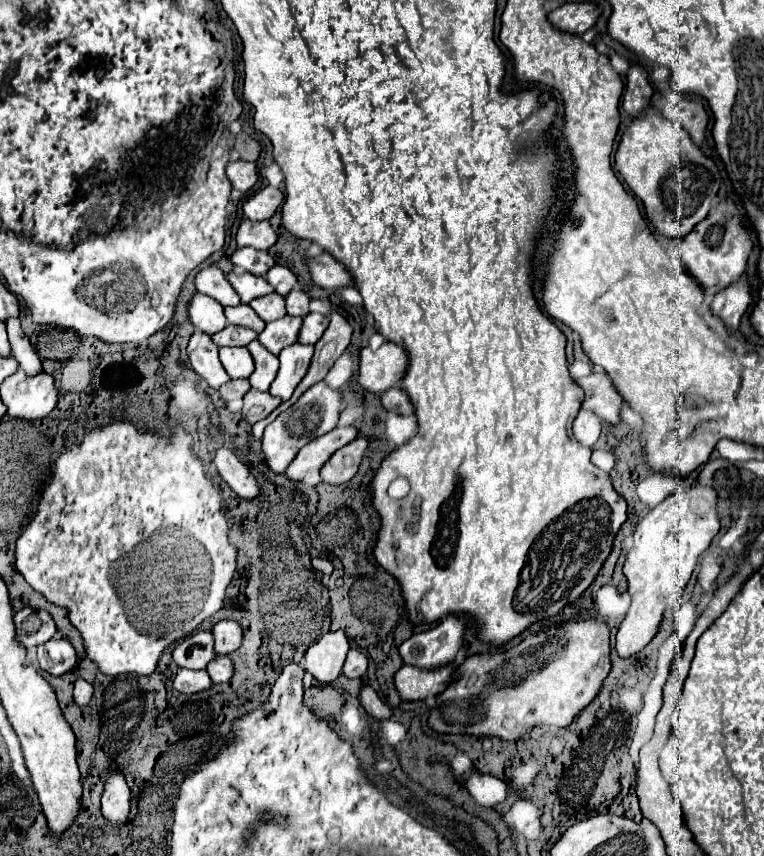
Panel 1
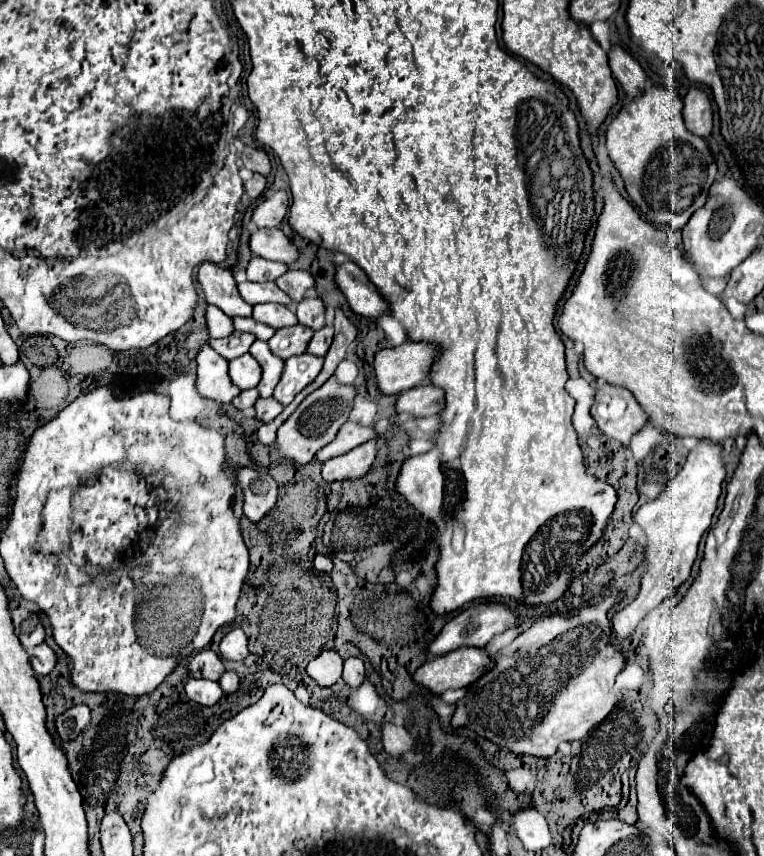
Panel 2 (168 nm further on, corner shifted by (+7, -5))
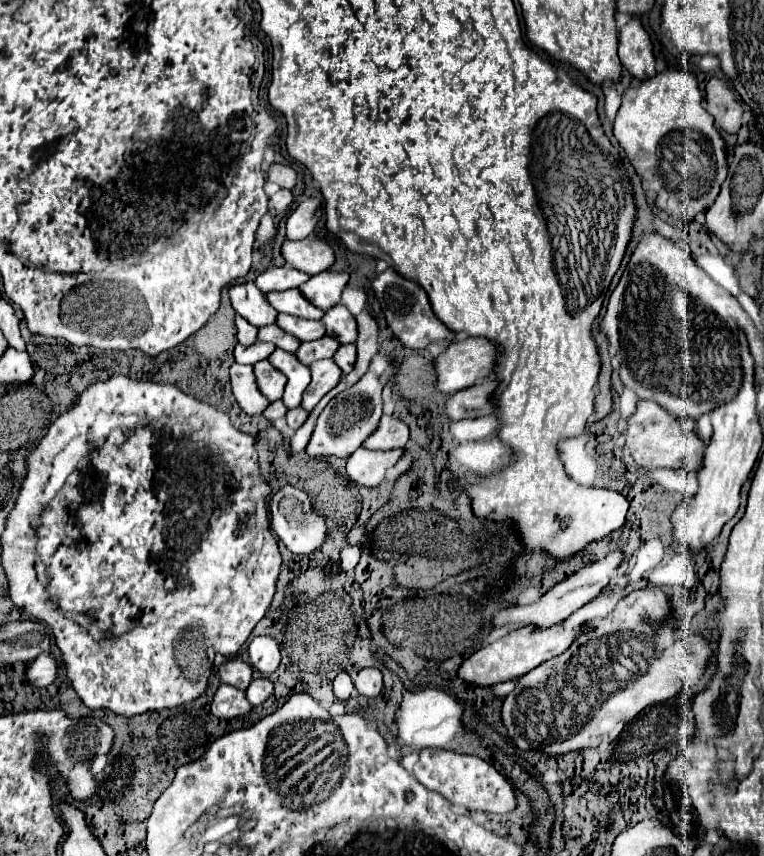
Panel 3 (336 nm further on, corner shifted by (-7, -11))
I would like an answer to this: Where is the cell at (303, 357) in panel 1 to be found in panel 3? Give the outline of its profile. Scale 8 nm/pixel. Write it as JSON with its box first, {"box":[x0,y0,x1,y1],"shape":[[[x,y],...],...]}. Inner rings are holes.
{"box":[302,359,342,411],"shape":[[[322,359],[322,361],[314,361],[310,365],[312,369],[312,381],[304,393],[304,399],[302,399],[302,407],[306,411],[312,411],[318,401],[340,381],[342,377],[342,371],[340,367],[332,361],[332,359]]]}

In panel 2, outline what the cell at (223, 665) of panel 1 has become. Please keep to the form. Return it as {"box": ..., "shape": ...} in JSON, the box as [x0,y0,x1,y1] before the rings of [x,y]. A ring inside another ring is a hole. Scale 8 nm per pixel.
{"box":[218,671,240,695],"shape":[[[224,671],[224,677],[220,677],[218,683],[220,683],[222,691],[228,695],[228,693],[234,693],[238,689],[240,679],[238,679],[238,675],[234,671]]]}

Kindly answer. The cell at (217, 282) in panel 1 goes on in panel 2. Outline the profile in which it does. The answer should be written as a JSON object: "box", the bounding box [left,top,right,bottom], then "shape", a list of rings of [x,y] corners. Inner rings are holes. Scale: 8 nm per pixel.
{"box":[198,263,252,317],"shape":[[[202,263],[198,269],[198,283],[204,291],[206,303],[216,305],[226,315],[236,317],[250,317],[252,305],[248,305],[244,299],[240,299],[240,293],[236,289],[236,281],[230,273],[230,269],[222,269],[214,263]]]}

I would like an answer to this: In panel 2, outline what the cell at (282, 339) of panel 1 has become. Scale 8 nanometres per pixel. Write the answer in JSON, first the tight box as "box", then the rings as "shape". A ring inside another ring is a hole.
{"box":[268,325,314,359],"shape":[[[304,325],[284,327],[284,329],[278,329],[268,339],[268,347],[276,357],[288,359],[292,355],[302,355],[306,351],[308,341],[312,339],[312,335],[314,335],[314,331],[304,327]]]}

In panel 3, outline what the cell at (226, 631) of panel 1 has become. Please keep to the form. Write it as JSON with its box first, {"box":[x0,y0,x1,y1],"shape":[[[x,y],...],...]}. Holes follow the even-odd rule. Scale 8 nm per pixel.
{"box":[250,637,280,675],"shape":[[[254,637],[250,643],[250,663],[264,675],[270,675],[280,665],[278,641],[272,637]]]}

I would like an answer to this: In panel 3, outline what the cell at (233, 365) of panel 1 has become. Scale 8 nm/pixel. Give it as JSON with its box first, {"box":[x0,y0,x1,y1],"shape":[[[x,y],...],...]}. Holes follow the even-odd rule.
{"box":[254,361,286,401],"shape":[[[258,361],[254,365],[254,371],[256,371],[256,379],[258,379],[258,387],[262,395],[268,397],[270,401],[282,399],[286,377],[278,369],[274,369],[268,361]]]}

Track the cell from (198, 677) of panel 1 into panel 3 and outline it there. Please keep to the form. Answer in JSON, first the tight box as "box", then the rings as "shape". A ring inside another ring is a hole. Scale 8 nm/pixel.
{"box":[212,685,252,719],"shape":[[[220,685],[220,689],[214,695],[212,701],[212,713],[220,719],[234,719],[240,715],[246,715],[252,711],[252,705],[246,699],[246,693],[232,687],[232,685]]]}

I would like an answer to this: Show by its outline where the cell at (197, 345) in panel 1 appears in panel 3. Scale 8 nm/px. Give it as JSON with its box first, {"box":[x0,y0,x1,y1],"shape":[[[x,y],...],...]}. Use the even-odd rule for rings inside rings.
{"box":[230,363,270,415],"shape":[[[234,363],[230,367],[230,381],[232,381],[232,391],[234,391],[238,405],[248,415],[258,415],[270,405],[270,401],[258,391],[254,367]]]}

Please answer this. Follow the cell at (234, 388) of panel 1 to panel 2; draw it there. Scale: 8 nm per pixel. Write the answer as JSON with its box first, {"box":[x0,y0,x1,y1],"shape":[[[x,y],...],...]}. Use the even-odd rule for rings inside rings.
{"box":[232,389,258,411],"shape":[[[246,389],[246,391],[242,391],[236,399],[232,399],[232,405],[234,405],[236,409],[244,411],[244,409],[250,409],[250,407],[256,403],[256,399],[258,399],[258,391],[256,391],[256,389]]]}

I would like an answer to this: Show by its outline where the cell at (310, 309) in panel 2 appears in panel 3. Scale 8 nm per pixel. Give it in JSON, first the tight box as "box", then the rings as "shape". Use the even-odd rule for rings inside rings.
{"box":[322,305,358,345],"shape":[[[336,305],[326,311],[322,323],[326,325],[326,335],[338,339],[342,345],[344,343],[356,343],[358,339],[358,325],[354,315],[344,305]]]}

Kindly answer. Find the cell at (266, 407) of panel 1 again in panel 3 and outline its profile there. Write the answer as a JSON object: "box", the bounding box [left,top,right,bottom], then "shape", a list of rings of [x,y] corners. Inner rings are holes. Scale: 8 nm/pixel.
{"box":[286,407,310,429],"shape":[[[302,407],[290,409],[288,415],[286,415],[286,423],[288,423],[290,429],[298,429],[298,427],[308,419],[308,415],[310,415],[310,413],[308,413],[306,409],[302,409]]]}

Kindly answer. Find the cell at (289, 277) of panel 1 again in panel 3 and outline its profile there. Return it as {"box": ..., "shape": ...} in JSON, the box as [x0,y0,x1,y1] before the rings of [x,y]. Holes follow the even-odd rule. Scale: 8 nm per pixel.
{"box":[302,271,348,311],"shape":[[[324,271],[314,277],[310,277],[302,287],[302,295],[316,305],[322,311],[328,311],[330,307],[340,303],[340,293],[348,283],[348,273],[334,273],[334,271]]]}

